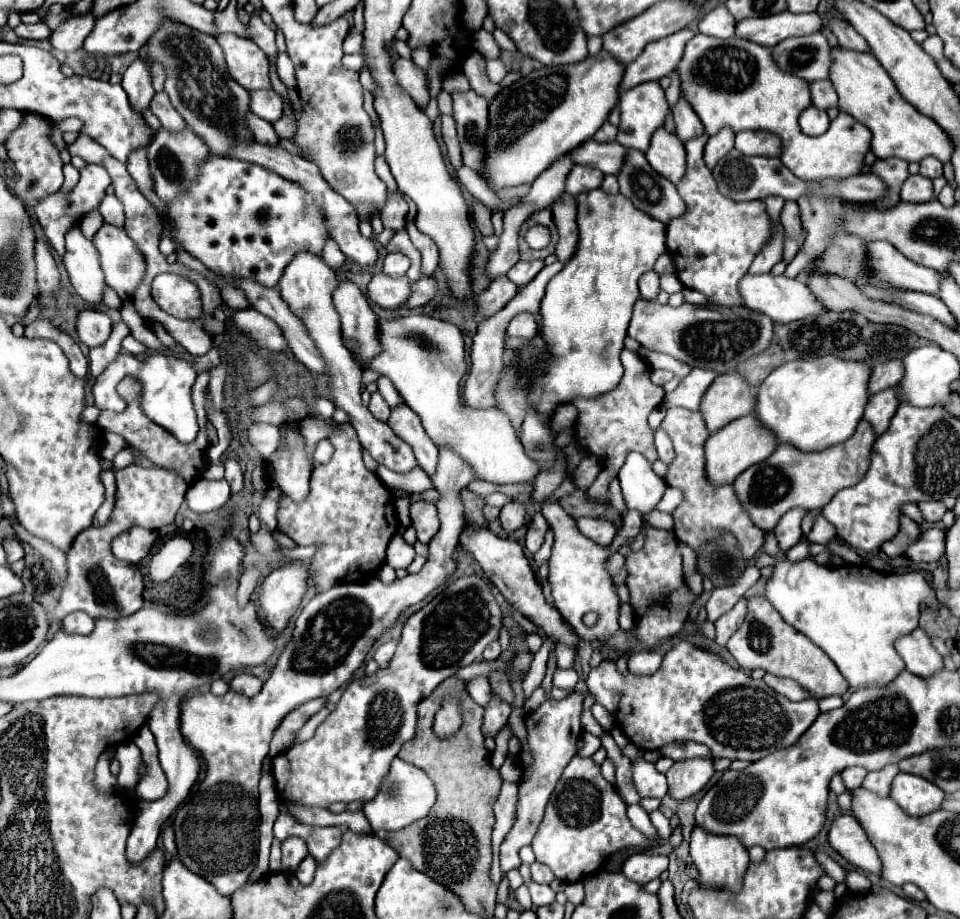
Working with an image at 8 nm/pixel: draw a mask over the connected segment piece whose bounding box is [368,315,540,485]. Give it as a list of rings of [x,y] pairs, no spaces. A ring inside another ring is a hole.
[[[410,315],[390,321],[380,319],[380,343],[382,343],[382,353],[374,357],[368,367],[388,377],[394,383],[394,387],[398,387],[398,393],[404,397],[406,405],[414,413],[418,413],[418,417],[422,419],[422,427],[436,445],[450,445],[458,455],[466,459],[466,463],[472,465],[478,479],[490,481],[494,485],[530,483],[538,475],[540,471],[538,465],[524,453],[514,427],[510,427],[510,419],[506,419],[506,415],[502,415],[498,407],[488,411],[480,411],[480,409],[466,411],[462,407],[460,379],[466,373],[466,361],[464,361],[464,339],[456,325],[428,315]]]

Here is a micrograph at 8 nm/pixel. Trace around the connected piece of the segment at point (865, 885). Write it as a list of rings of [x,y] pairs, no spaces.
[[[846,871],[846,881],[844,881],[844,885],[848,887],[848,891],[852,891],[852,893],[866,893],[872,885],[870,885],[870,881],[862,875],[862,873],[858,873],[858,871]]]

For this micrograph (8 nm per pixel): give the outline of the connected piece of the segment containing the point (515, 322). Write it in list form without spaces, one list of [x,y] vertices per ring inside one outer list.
[[[518,313],[508,325],[508,337],[532,339],[534,335],[536,335],[536,321],[532,313]]]

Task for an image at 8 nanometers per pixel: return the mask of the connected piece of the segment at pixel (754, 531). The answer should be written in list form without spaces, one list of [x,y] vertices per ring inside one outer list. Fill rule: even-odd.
[[[672,407],[666,411],[666,417],[660,425],[668,437],[674,443],[674,451],[676,451],[676,459],[674,463],[668,467],[668,485],[670,487],[678,487],[684,491],[684,503],[672,513],[674,519],[674,533],[680,541],[688,543],[692,549],[700,547],[708,537],[712,537],[716,531],[732,531],[742,547],[742,555],[746,555],[746,559],[752,559],[764,543],[764,531],[760,527],[756,527],[750,517],[744,513],[744,509],[740,507],[738,499],[734,497],[734,489],[732,485],[724,485],[724,487],[714,487],[706,475],[704,475],[704,441],[708,439],[708,429],[702,421],[702,415],[698,411],[688,411],[682,407]]]

